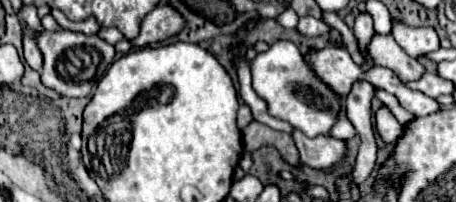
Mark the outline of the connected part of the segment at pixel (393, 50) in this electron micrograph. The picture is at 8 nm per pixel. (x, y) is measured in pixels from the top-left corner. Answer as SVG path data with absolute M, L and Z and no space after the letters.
M376 34L370 42L370 48L368 48L370 56L374 58L374 62L378 66L384 66L384 68L390 68L392 72L396 72L402 80L410 82L410 80L418 80L422 78L422 74L426 72L424 66L408 56L398 44L396 40L388 34L388 36L380 36Z

